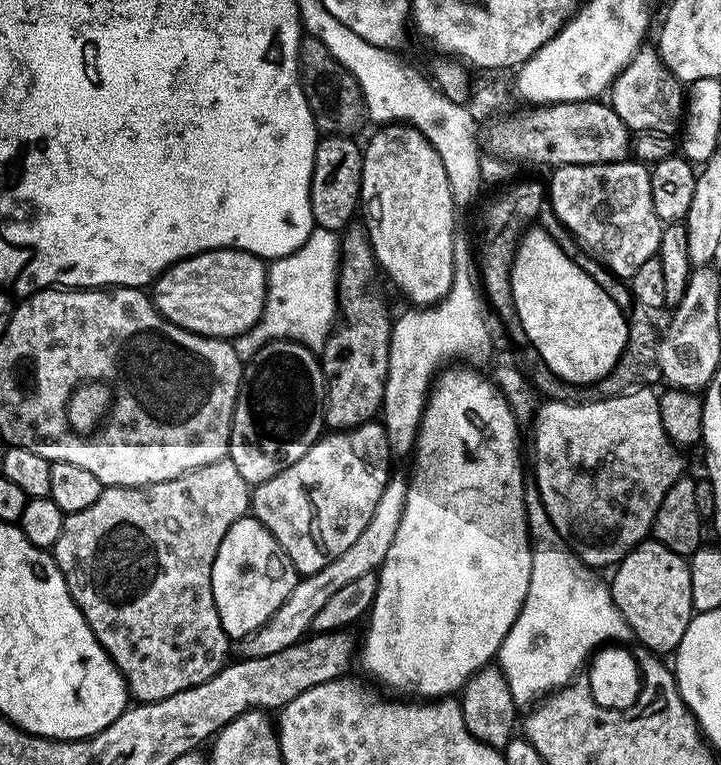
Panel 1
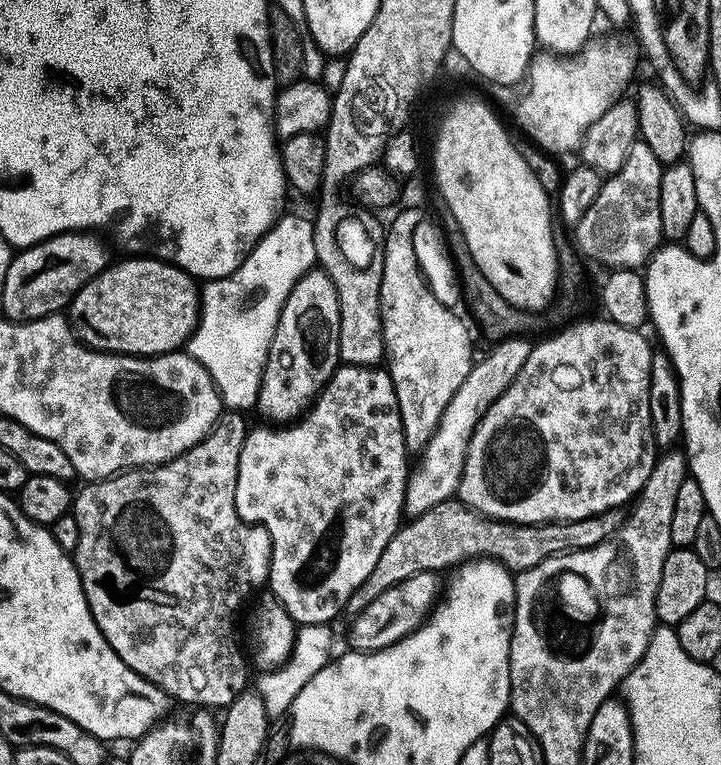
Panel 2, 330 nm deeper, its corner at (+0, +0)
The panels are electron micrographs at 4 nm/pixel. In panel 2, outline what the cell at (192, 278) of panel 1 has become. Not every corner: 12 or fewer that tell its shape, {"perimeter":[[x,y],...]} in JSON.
{"perimeter":[[124,259],[77,290],[71,315],[109,352],[183,349],[197,281]]}

